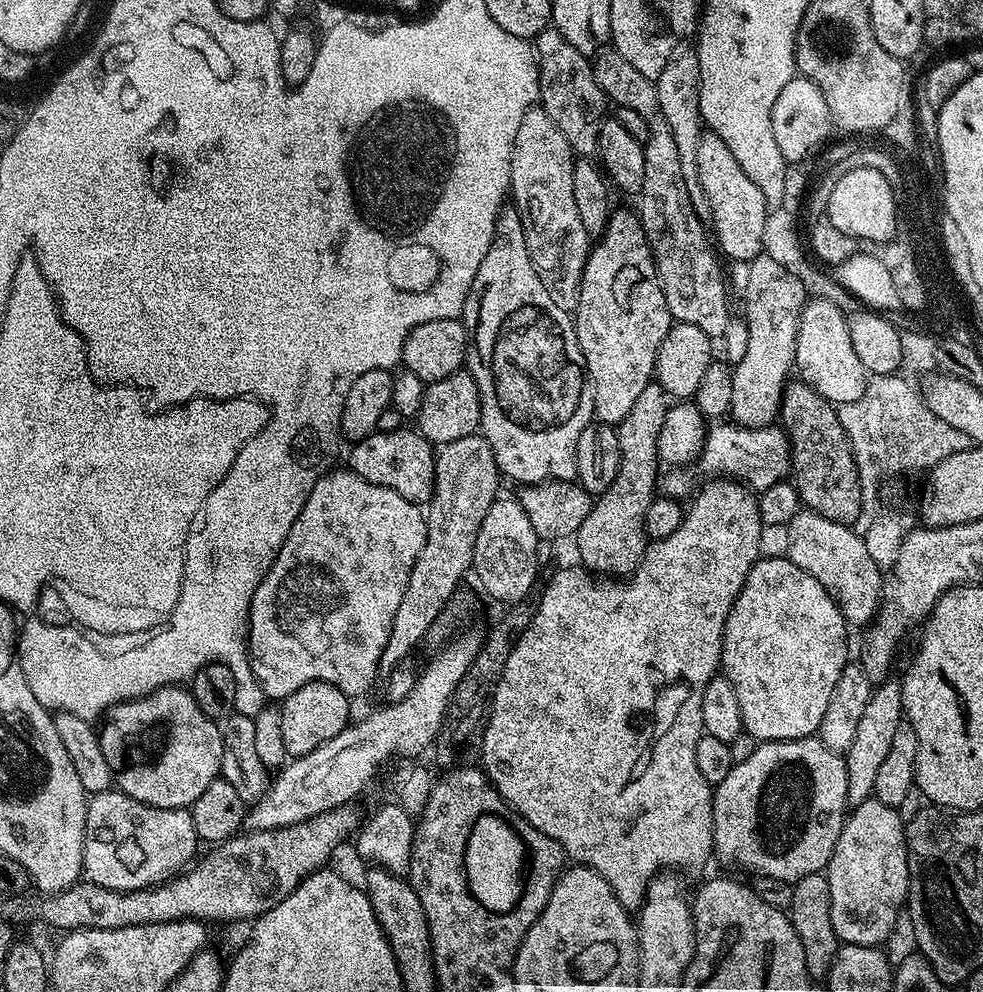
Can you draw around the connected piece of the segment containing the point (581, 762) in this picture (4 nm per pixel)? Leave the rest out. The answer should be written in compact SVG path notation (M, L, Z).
M712 478L707 482L709 484L697 494L696 501L692 504L692 509L689 512L687 509L683 513L678 530L674 530L674 534L670 534L666 538L651 541L645 547L644 556L631 576L627 578L597 578L593 573L580 566L564 568L561 572L553 574L552 581L545 586L544 593L540 596L540 605L538 603L535 605L530 626L526 626L526 630L522 634L522 638L518 638L514 650L510 650L510 658L506 658L506 670L502 670L502 678L498 682L496 692L492 696L492 706L488 714L488 722L484 726L482 768L492 787L495 788L496 793L507 802L509 809L513 813L517 812L517 817L528 820L530 826L534 826L539 832L554 838L554 842L561 844L564 847L564 855L569 861L585 868L592 868L598 874L602 874L602 878L606 878L610 890L614 890L618 902L622 902L622 906L629 910L639 909L640 905L644 903L644 895L648 893L650 882L665 870L700 868L708 859L713 859L714 856L714 845L712 842L712 797L714 795L714 788L713 785L706 782L706 778L702 778L701 772L698 771L698 762L694 762L694 750L698 746L698 738L705 735L704 723L702 722L702 694L706 694L706 686L712 681L712 677L717 675L720 668L720 655L722 654L726 618L730 614L734 602L746 582L750 570L756 565L757 560L761 559L759 539L762 536L764 523L761 522L760 515L758 514L758 499L745 485L731 478Z

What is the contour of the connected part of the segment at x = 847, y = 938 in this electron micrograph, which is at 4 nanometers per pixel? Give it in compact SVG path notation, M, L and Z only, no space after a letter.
M875 798L863 800L847 813L844 829L834 846L834 854L830 858L826 869L826 875L830 882L830 918L834 922L836 937L845 944L857 944L858 946L870 946L871 948L883 945L889 934L894 930L894 922L898 918L898 914L905 907L908 899L908 842L906 839L906 824L903 819L900 821L900 814L897 809L886 806L881 800Z

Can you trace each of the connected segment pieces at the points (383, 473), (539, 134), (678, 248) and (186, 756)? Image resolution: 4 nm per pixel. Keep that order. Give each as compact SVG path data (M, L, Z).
M401 430L398 432L375 431L365 440L355 441L352 448L351 471L366 478L366 482L374 482L378 486L386 486L402 498L424 506L432 499L434 490L434 474L436 473L436 452L432 443L419 431Z
M533 106L522 114L522 122L518 126L518 135L514 138L514 154L512 155L512 182L510 185L510 200L516 213L522 218L522 230L526 238L530 238L536 246L546 244L566 244L572 246L572 256L588 256L590 238L586 234L586 226L582 226L582 218L578 218L578 205L574 202L574 178L572 165L574 153L570 142L562 135L562 130L554 126L550 114L546 114L543 107Z
M611 46L595 53L592 73L602 86L605 97L611 103L613 100L617 109L638 110L638 114L646 118L646 174L642 178L642 190L638 193L638 215L648 243L652 245L652 257L658 270L662 294L666 294L666 306L672 319L681 324L698 326L698 330L710 337L723 337L730 313L728 288L724 285L724 272L720 269L721 257L710 239L705 221L698 218L690 202L686 178L682 178L678 149L670 135L670 126L666 126L666 118L662 118L662 106L658 106L656 85L638 74L638 70L634 70L634 66L630 66L630 62L626 62L626 58L622 58L622 54L618 54Z
M187 687L159 688L142 698L123 700L121 704L115 704L103 717L98 735L106 762L120 760L120 766L114 772L115 787L143 804L155 808L188 808L220 776L221 725L200 709Z

